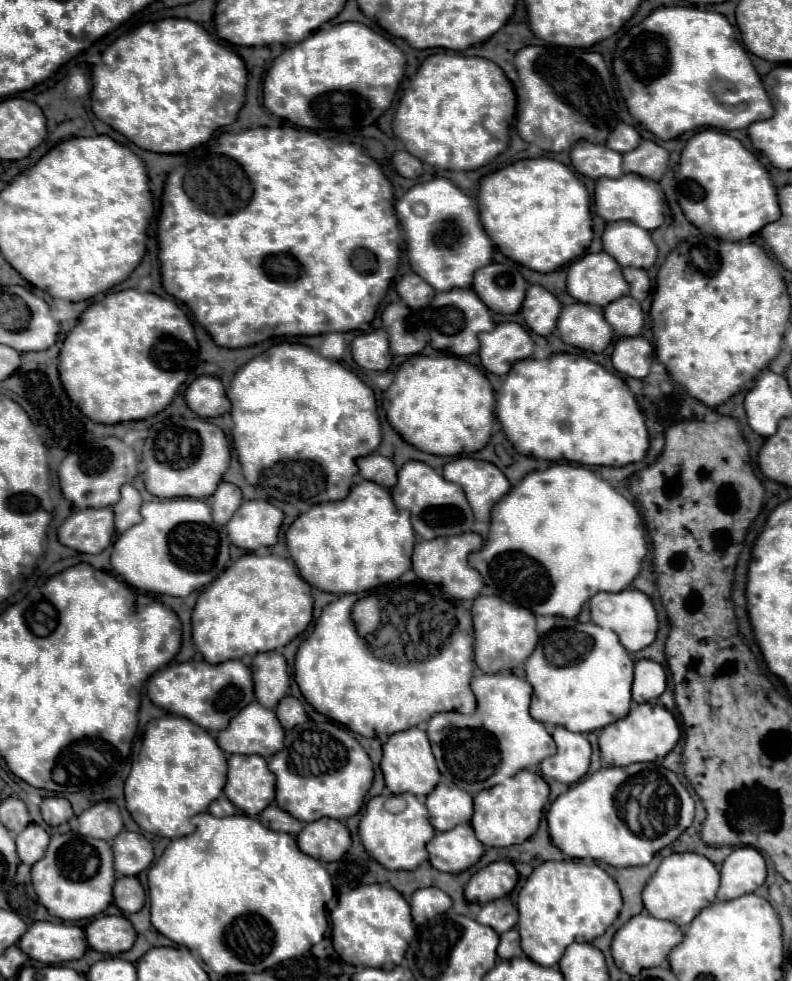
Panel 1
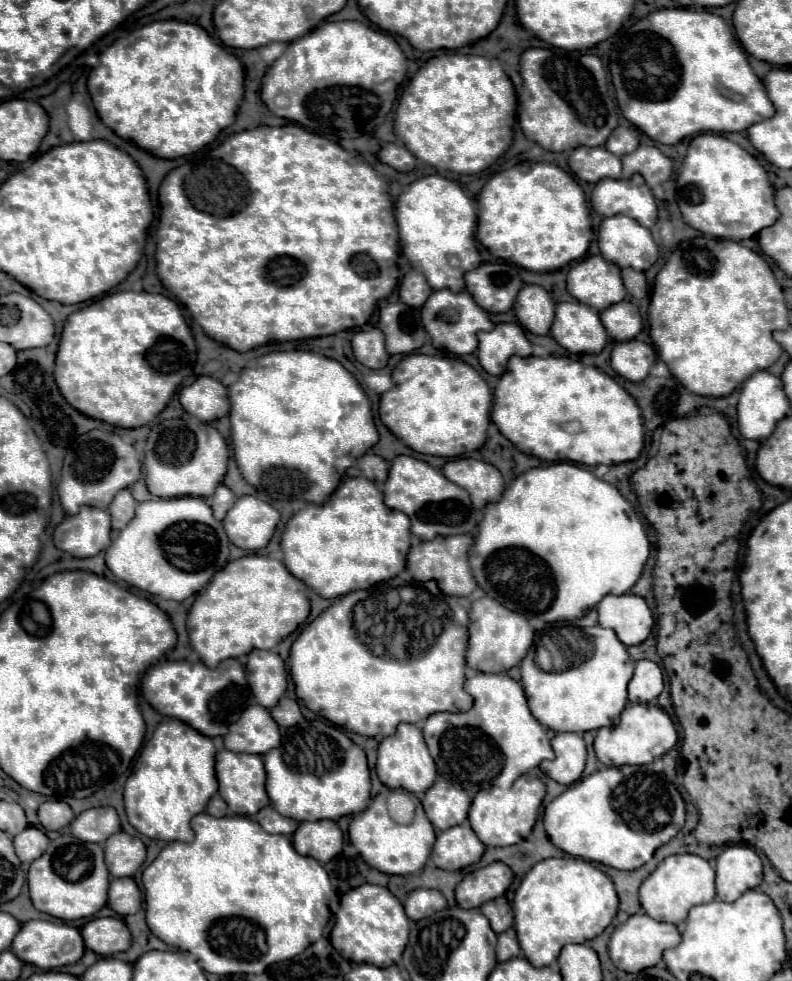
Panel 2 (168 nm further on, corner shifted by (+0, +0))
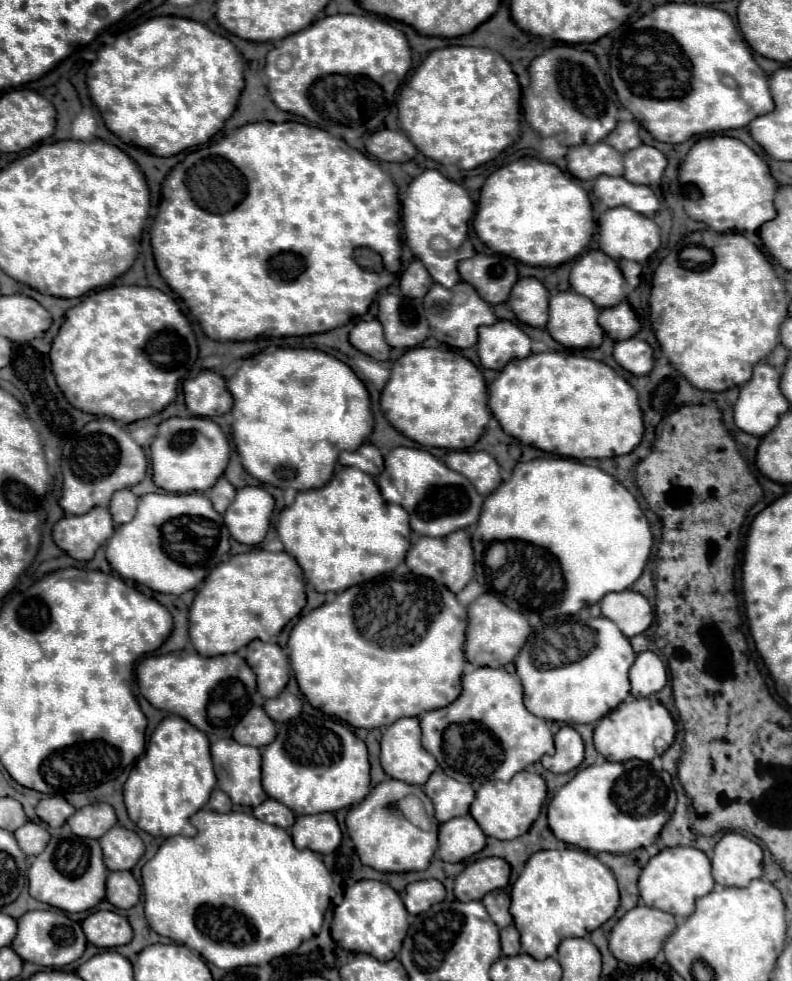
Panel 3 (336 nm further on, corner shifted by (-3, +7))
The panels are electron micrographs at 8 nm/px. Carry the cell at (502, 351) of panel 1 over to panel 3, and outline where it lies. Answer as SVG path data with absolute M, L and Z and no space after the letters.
M497 321L479 329L477 351L483 367L501 371L511 357L531 355L531 339L513 321Z

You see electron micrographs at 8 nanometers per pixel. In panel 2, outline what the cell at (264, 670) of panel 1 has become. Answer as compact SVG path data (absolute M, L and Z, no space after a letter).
M252 650L246 662L246 676L256 702L264 708L276 706L286 692L284 660L272 650Z

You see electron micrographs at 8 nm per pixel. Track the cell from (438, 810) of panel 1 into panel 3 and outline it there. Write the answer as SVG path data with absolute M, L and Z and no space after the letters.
M433 773L423 785L423 791L433 801L435 819L439 823L449 821L451 817L467 815L475 795L469 783L459 783L457 779L447 777L445 773Z

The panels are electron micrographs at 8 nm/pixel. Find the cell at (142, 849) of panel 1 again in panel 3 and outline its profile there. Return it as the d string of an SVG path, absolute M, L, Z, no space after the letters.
M121 825L109 829L99 839L99 843L103 847L105 865L111 871L133 869L135 863L141 859L143 851L145 851L145 845L143 845L141 837L135 831L129 831Z

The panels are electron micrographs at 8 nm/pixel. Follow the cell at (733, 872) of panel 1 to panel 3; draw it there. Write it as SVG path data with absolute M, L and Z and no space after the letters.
M725 833L713 851L713 879L723 887L747 887L753 879L761 877L763 867L763 851L761 847L745 835Z

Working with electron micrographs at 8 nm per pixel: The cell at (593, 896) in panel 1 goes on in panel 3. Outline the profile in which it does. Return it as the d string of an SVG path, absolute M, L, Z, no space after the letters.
M583 849L539 851L529 857L523 873L511 887L511 915L521 935L521 947L535 959L547 959L555 955L557 945L567 937L585 937L601 927L619 907L619 891L615 875L597 857Z

